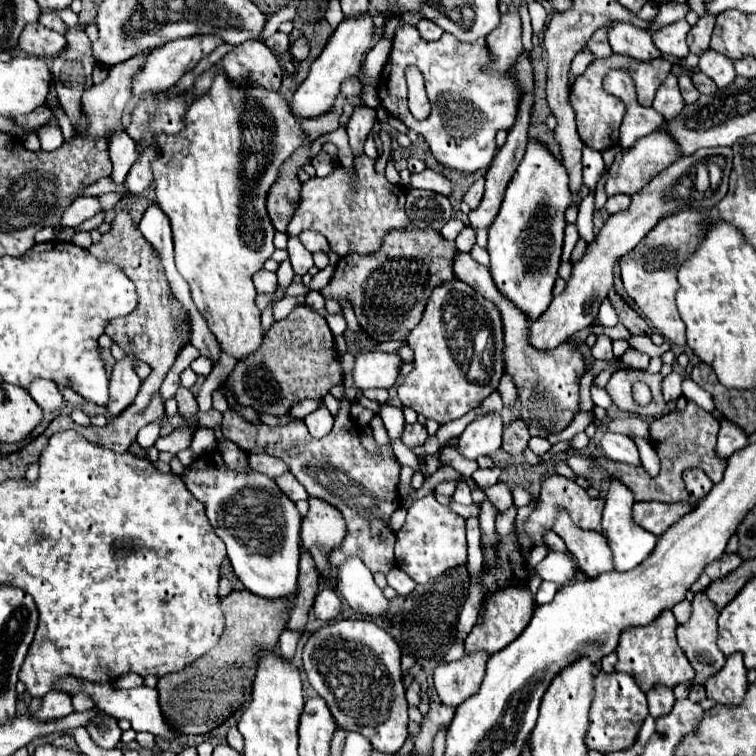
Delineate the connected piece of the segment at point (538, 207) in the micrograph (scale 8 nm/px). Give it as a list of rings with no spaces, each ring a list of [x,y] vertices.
[[[529,142],[525,156],[507,186],[501,210],[489,228],[487,252],[493,264],[493,280],[497,288],[529,318],[539,318],[551,302],[553,284],[561,260],[563,246],[563,214],[571,204],[567,188],[567,170],[539,142]]]

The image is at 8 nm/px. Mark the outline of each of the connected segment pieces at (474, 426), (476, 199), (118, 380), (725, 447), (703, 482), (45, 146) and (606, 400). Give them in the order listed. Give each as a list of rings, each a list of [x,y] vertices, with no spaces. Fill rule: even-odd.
[[[499,412],[477,416],[459,436],[459,452],[471,460],[477,460],[477,456],[489,456],[501,448],[501,434],[503,420]]]
[[[479,178],[479,180],[467,190],[467,194],[463,196],[463,200],[469,204],[471,210],[475,210],[475,208],[479,206],[481,198],[483,198],[483,182],[485,182],[485,178]]]
[[[125,356],[123,362],[117,362],[113,372],[111,372],[111,382],[109,382],[109,402],[107,402],[107,416],[115,418],[119,416],[137,396],[141,380],[135,374],[133,368],[135,356]]]
[[[723,420],[719,430],[719,440],[715,446],[715,452],[719,458],[729,458],[735,450],[747,446],[747,434],[741,428],[735,428],[735,424]]]
[[[687,468],[683,472],[683,480],[685,480],[687,492],[697,500],[703,500],[707,496],[707,492],[713,488],[713,482],[699,468]]]
[[[43,124],[37,128],[37,136],[41,140],[41,150],[57,150],[63,144],[61,128],[55,124]]]
[[[595,382],[591,384],[591,400],[595,402],[595,406],[601,406],[601,408],[609,408],[611,406],[611,398],[607,396],[605,388],[599,388]]]

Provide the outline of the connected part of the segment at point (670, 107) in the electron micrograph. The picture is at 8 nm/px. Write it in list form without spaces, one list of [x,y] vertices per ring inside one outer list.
[[[669,74],[667,80],[659,86],[659,90],[655,94],[653,108],[669,122],[675,116],[679,116],[683,106],[685,106],[685,102],[681,98],[681,92],[679,92],[679,86],[677,86],[677,78],[673,74]]]

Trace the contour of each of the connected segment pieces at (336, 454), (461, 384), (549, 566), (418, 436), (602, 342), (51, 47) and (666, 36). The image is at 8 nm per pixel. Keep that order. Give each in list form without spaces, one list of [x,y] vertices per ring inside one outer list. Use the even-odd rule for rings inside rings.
[[[341,402],[341,410],[335,416],[335,426],[331,434],[321,440],[311,438],[301,420],[275,428],[265,424],[251,426],[237,412],[231,410],[223,414],[221,432],[227,440],[235,442],[247,454],[271,454],[281,458],[289,464],[291,474],[305,486],[309,496],[325,498],[341,510],[347,522],[347,536],[343,544],[329,556],[333,566],[339,566],[347,558],[355,556],[361,558],[373,574],[387,574],[391,568],[395,568],[395,532],[389,528],[389,518],[401,506],[401,498],[397,494],[399,464],[395,462],[391,444],[389,456],[373,456],[361,446],[359,430],[351,420],[349,408],[351,402]]]
[[[453,280],[453,282],[447,282],[447,284],[443,284],[443,286],[437,286],[437,288],[433,290],[431,298],[427,300],[427,306],[425,306],[425,312],[423,312],[423,318],[421,318],[419,326],[417,326],[415,330],[411,330],[411,334],[409,334],[409,338],[407,338],[407,342],[409,342],[411,350],[415,352],[415,362],[413,362],[413,364],[415,364],[415,370],[413,370],[413,372],[403,380],[403,384],[399,386],[399,400],[401,400],[401,404],[403,404],[403,406],[413,408],[417,414],[423,414],[425,418],[435,418],[439,424],[447,424],[447,422],[451,422],[451,420],[461,418],[461,416],[463,416],[463,414],[467,414],[469,410],[479,408],[479,406],[481,406],[481,402],[483,402],[491,392],[495,392],[495,390],[497,390],[497,384],[499,384],[499,380],[501,380],[501,376],[503,376],[503,349],[505,344],[499,311],[492,302],[485,298],[478,297],[477,300],[475,300],[473,296],[467,296],[467,294],[461,294],[461,292],[477,294],[473,288],[469,288],[467,284],[463,284],[463,282],[459,282],[459,280]],[[443,300],[447,300],[447,302],[486,301],[486,313],[489,314],[489,320],[487,320],[487,322],[490,322],[490,326],[485,350],[481,352],[481,364],[483,364],[483,368],[471,368],[471,352],[467,352],[467,350],[465,350],[465,352],[459,352],[459,350],[457,350],[457,352],[453,352],[453,356],[455,356],[455,358],[451,356],[451,348],[447,348],[447,332],[443,332]],[[491,352],[493,352],[494,358],[494,372],[491,372]],[[463,372],[465,372],[467,376],[471,376],[471,380],[487,380],[487,386],[477,384],[477,382],[471,382],[467,376],[463,376]]]
[[[549,550],[549,554],[541,560],[541,564],[535,570],[529,568],[529,576],[533,574],[539,574],[543,580],[563,586],[563,584],[569,584],[577,574],[577,564],[571,554]]]
[[[421,422],[415,424],[407,424],[405,432],[403,432],[403,444],[409,448],[421,446],[427,440],[427,428]]]
[[[599,336],[597,338],[597,344],[591,348],[591,356],[595,360],[613,360],[613,350],[611,350],[611,340],[607,336]]]
[[[39,22],[27,24],[27,28],[23,30],[23,36],[19,38],[19,48],[39,58],[57,56],[57,52],[63,52],[65,44],[67,44],[65,36],[45,28]]]
[[[679,20],[675,24],[659,28],[657,32],[651,34],[651,38],[653,38],[653,44],[663,54],[673,54],[673,56],[685,58],[689,54],[689,48],[687,48],[687,42],[685,42],[689,30],[691,30],[691,26],[687,24],[687,20]]]

